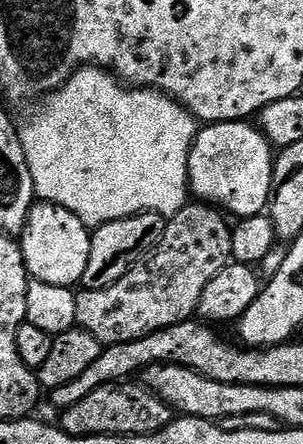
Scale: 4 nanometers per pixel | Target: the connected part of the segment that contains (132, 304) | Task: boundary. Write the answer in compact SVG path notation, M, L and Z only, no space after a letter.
M209 203L193 204L185 204L178 213L166 220L159 243L140 261L135 262L127 275L123 275L123 279L106 289L82 288L77 293L77 325L95 335L103 347L115 343L131 343L135 339L143 339L143 335L151 335L155 331L194 320L199 299L203 299L207 283L211 283L211 279L215 279L215 275L219 275L219 271L226 269L233 261L233 230L230 222L225 222L226 214Z

